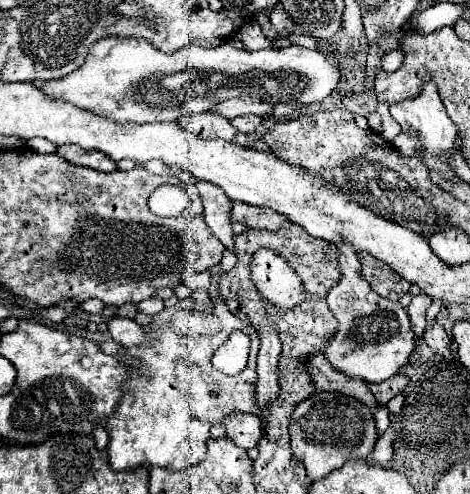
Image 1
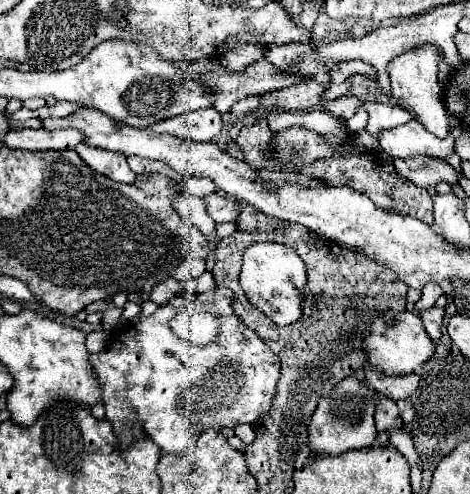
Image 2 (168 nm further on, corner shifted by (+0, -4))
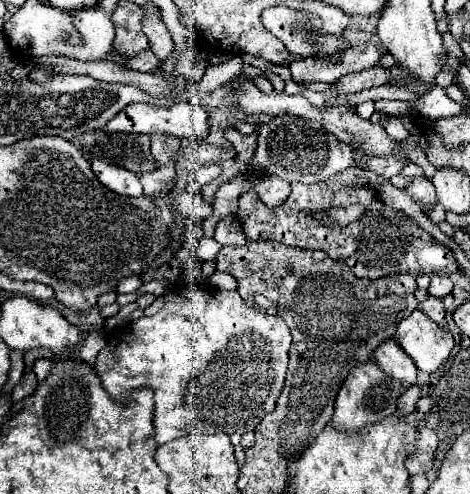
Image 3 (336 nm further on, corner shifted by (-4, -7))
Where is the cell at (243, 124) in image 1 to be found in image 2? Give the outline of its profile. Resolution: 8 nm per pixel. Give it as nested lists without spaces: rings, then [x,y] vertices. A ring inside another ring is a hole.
[[[250,95],[250,97],[246,97],[246,99],[240,99],[240,101],[232,107],[232,113],[234,113],[236,117],[244,117],[244,115],[252,113],[256,107],[258,107],[258,101]]]

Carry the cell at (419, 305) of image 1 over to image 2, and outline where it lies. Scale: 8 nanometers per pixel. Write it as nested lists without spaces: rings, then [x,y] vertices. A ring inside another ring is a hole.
[[[426,285],[426,287],[422,289],[422,297],[420,297],[420,301],[416,303],[414,311],[420,313],[420,311],[424,311],[424,309],[430,309],[440,295],[442,295],[442,289],[438,289],[438,285]]]

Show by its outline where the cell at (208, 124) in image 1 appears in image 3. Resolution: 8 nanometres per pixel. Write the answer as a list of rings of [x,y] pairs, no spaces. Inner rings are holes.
[[[180,102],[170,108],[154,108],[150,104],[130,104],[114,116],[104,128],[106,132],[142,132],[142,134],[152,134],[152,132],[166,132],[174,134],[180,140],[190,138],[190,140],[204,140],[208,136],[208,112],[202,106],[194,106],[190,102]]]

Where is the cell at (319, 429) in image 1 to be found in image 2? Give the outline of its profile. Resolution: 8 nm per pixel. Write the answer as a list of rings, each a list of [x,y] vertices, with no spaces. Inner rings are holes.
[[[346,377],[330,395],[318,401],[308,425],[308,449],[314,457],[340,455],[352,449],[368,449],[374,445],[378,431],[374,427],[374,389],[360,383],[356,377]]]

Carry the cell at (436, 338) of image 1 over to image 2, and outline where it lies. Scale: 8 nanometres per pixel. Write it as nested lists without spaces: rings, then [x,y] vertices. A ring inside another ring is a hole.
[[[432,307],[432,309],[422,311],[420,317],[424,321],[424,329],[426,329],[428,337],[432,337],[432,341],[438,343],[440,337],[442,337],[442,317],[444,317],[444,311],[438,309],[438,307]]]

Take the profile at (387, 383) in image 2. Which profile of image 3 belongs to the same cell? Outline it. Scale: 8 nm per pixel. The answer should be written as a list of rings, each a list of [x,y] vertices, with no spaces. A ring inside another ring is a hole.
[[[394,338],[386,340],[386,344],[380,344],[374,350],[374,358],[388,376],[392,376],[394,380],[400,380],[406,388],[416,384],[418,370],[414,368],[414,362],[410,360],[410,356],[402,354],[398,344],[394,344]]]

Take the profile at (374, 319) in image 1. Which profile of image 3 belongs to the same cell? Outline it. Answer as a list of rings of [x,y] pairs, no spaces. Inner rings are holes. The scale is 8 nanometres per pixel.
[[[414,310],[398,324],[394,334],[400,348],[414,360],[416,368],[436,372],[454,348],[454,336],[434,324],[422,310]]]

